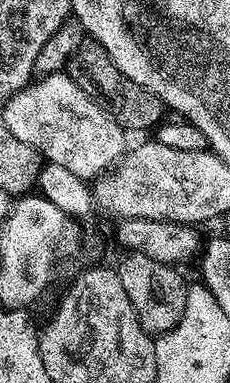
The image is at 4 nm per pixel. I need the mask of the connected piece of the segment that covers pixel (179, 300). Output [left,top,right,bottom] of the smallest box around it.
[115,252,189,337]

